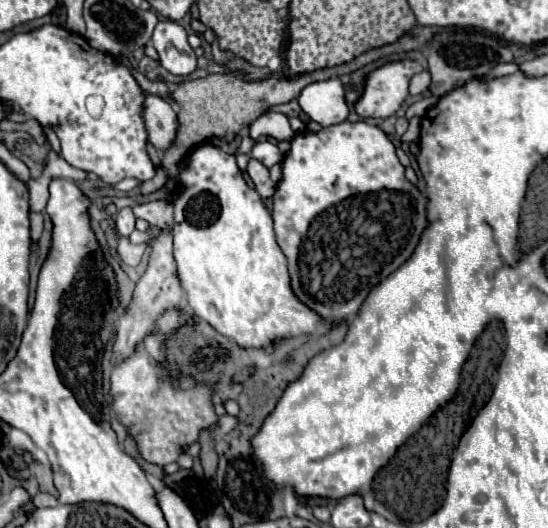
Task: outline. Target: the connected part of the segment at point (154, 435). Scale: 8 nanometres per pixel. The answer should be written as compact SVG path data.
M170 309L156 321L156 333L148 335L128 361L122 361L112 369L110 377L110 397L112 397L112 415L124 425L126 433L134 437L138 453L154 465L166 465L178 459L180 451L186 451L188 445L198 441L200 429L208 429L218 417L212 409L210 389L196 385L192 379L180 377L180 389L168 383L168 373L162 365L162 341L166 331L174 331L178 325L186 323L186 317Z

